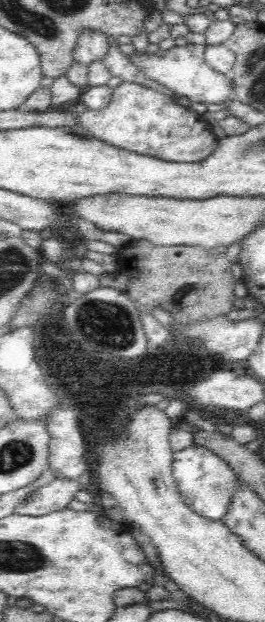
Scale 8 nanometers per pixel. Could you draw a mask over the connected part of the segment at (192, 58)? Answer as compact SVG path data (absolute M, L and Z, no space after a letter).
M187 44L174 46L167 50L161 48L157 53L135 51L129 61L147 77L156 81L165 89L172 91L175 97L187 97L192 104L226 104L231 100L232 83L229 75L217 73L204 58L206 44Z

